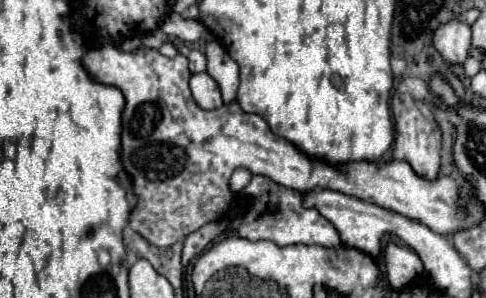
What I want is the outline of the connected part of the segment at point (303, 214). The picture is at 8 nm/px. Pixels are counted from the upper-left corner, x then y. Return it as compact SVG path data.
M253 175L251 183L243 189L241 195L245 201L245 213L237 229L239 237L249 241L271 239L279 247L303 243L303 245L321 245L327 249L341 249L343 241L333 223L327 221L315 207L309 209L303 207L303 195L305 191L289 189L263 175Z

